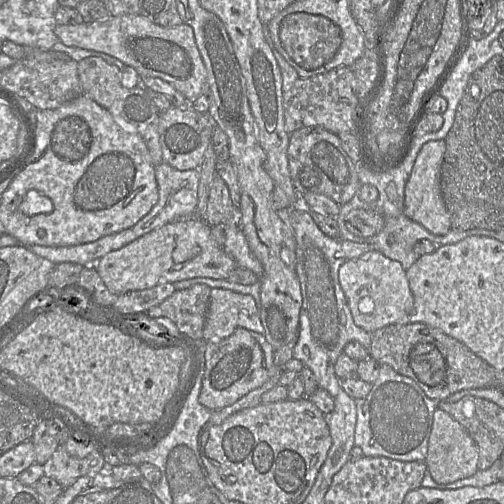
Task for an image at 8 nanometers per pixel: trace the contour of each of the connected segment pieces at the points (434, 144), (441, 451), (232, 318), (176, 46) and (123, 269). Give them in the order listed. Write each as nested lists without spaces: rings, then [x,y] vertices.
[[[431,140],[423,144],[415,159],[404,190],[403,213],[409,219],[417,222],[437,236],[444,236],[451,230],[450,218],[440,186],[441,164],[444,152],[444,140]]]
[[[437,408],[433,415],[432,430],[425,458],[427,469],[438,484],[449,484],[468,478],[478,470],[479,454],[475,442],[465,428],[447,412]]]
[[[212,288],[203,329],[203,342],[228,338],[238,327],[237,321],[241,310],[247,310],[248,316],[255,314],[256,303],[251,295],[229,289]]]
[[[141,14],[109,16],[104,20],[76,25],[58,25],[54,30],[59,41],[69,47],[93,50],[113,56],[135,69],[140,77],[157,77],[171,84],[188,102],[192,102],[207,88],[207,71],[195,43],[193,29],[186,24],[174,27],[159,26]]]
[[[202,218],[179,219],[147,233],[124,247],[111,251],[95,263],[107,288],[120,295],[197,277],[227,280],[237,266],[211,235],[211,226]]]

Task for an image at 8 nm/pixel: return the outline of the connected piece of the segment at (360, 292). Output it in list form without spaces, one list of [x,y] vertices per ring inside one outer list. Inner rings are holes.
[[[378,251],[347,260],[339,269],[339,283],[356,326],[372,333],[391,324],[408,324],[414,313],[414,298],[402,265]]]

